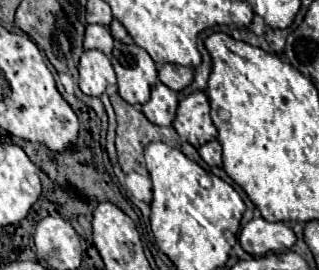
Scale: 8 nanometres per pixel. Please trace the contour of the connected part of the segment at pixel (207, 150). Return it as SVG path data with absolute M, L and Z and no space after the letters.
M209 141L207 145L199 147L199 155L209 167L221 167L223 165L223 151L219 141Z

